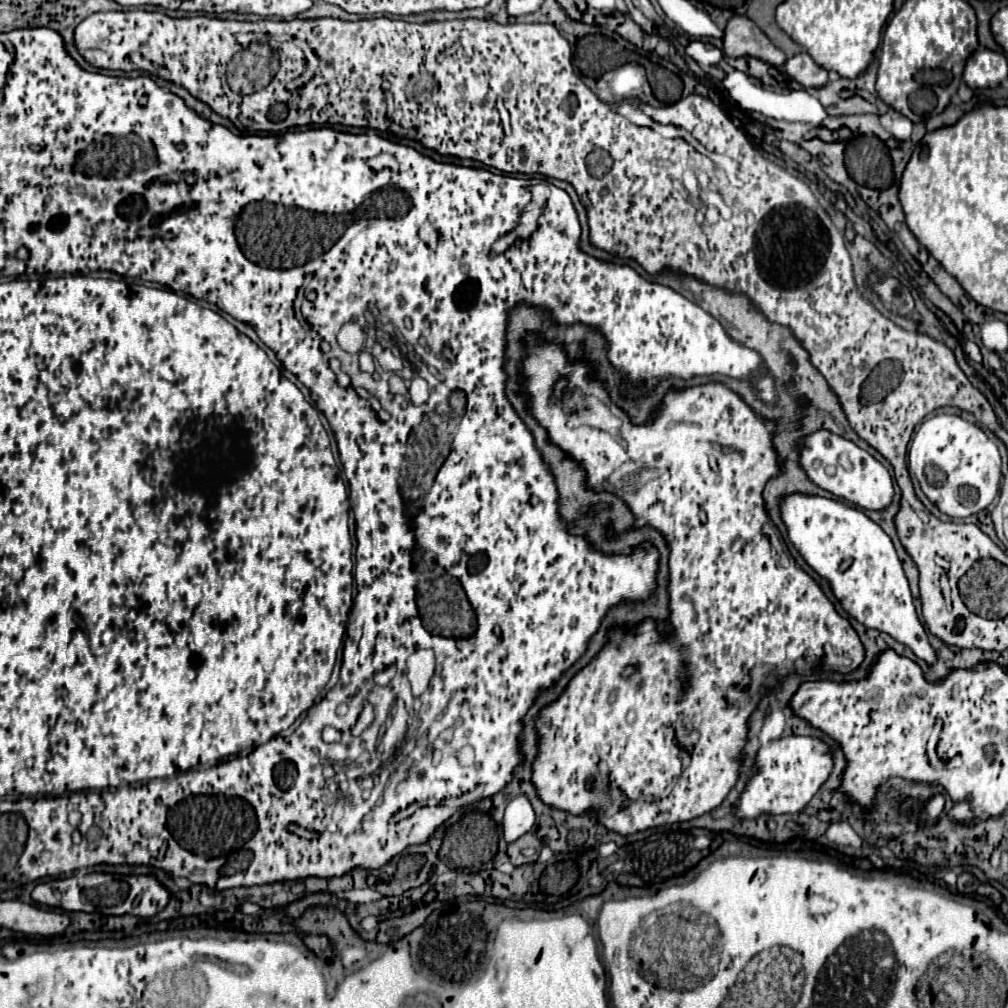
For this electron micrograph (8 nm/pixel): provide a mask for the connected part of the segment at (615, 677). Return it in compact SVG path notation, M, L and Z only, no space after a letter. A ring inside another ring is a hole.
M527 333L525 337L523 337L523 349L525 349L525 357L523 357L523 361L521 361L521 389L519 389L519 393L521 395L525 395L527 397L527 411L539 421L539 425L547 431L547 435L549 435L549 441L553 443L553 445L557 445L569 459L573 459L573 461L577 461L581 467L583 467L583 471L585 471L585 481L588 488L594 489L599 483L601 483L604 480L607 480L609 478L609 475L615 471L615 469L619 469L619 467L623 467L625 463L643 463L647 469L651 469L653 473L651 475L647 475L645 477L645 483L639 487L639 493L637 495L633 495L633 497L629 497L629 501L625 501L627 503L627 507L631 509L631 513L633 513L633 527L643 527L643 525L651 525L653 529L657 529L661 535L663 535L663 539L667 541L667 545L669 545L669 585L667 585L667 591L669 591L669 611L671 611L671 615L669 615L669 625L671 625L671 631L659 631L657 629L657 621L653 621L653 619L645 619L643 623L637 623L633 629L627 629L625 625L621 625L619 627L619 631L617 629L613 629L613 631L609 631L609 639L607 639L607 643L603 645L603 649L591 659L591 663L587 663L581 671L577 671L575 675L573 675L573 679L569 681L569 685L565 687L565 691L559 695L559 699L557 701L553 701L551 705L547 705L545 707L545 715L547 715L547 719L551 721L551 725L547 725L547 731L543 731L543 733L537 733L537 737L539 737L539 741L537 741L537 757L535 757L535 761L533 761L533 775L531 775L531 783L535 785L535 789L537 789L537 797L545 803L545 805L549 805L549 807L553 807L553 809L561 809L561 811L567 811L567 813L571 813L571 815L585 815L585 813L589 813L591 811L591 787L589 787L589 779L587 779L587 771L597 771L597 761L599 759L603 759L607 765L609 765L609 773L607 773L607 781L609 781L609 785L617 785L617 789L629 799L629 805L627 807L623 807L623 809L619 809L619 811L615 811L613 813L613 817L599 817L599 821L601 821L601 825L605 825L607 829L611 829L611 831L617 831L617 833L621 833L621 835L629 835L629 833L637 833L637 831L643 831L643 829L649 829L649 827L659 827L659 825L665 825L665 823L677 823L677 821L689 821L689 819L695 819L695 817L699 817L699 815L703 815L703 813L709 813L709 811L713 811L713 809L717 809L723 801L725 801L725 797L729 795L729 791L735 787L735 783L737 783L737 779L739 779L739 767L741 767L741 757L743 757L743 747L745 747L745 743L747 743L747 731L749 731L749 717L751 717L751 713L753 713L753 709L743 709L743 707L727 707L727 703L725 703L725 699L723 699L723 695L725 695L725 691L727 691L727 687L735 687L737 691L747 691L749 689L749 685L751 685L751 681L753 681L753 669L755 667L763 667L763 665L773 665L773 667L777 667L777 683L775 683L775 687L777 685L781 685L781 681L787 677L787 675L791 675L793 673L793 663L797 661L797 659L805 659L807 663L811 663L811 665L819 665L821 663L821 659L825 657L825 645L827 643L831 643L831 647L833 647L833 651L835 653L839 653L839 655L843 655L843 657L847 657L847 659L851 659L851 667L849 669L843 669L843 671L847 671L847 673L851 673L851 671L855 671L855 669L859 669L859 665L863 663L863 659L865 659L865 647L863 647L863 643L861 643L861 639L859 639L859 635L857 635L857 631L851 627L851 623L847 621L847 619L843 619L837 611L835 611L835 607L833 607L833 603L827 599L827 595L823 593L823 589L821 589L821 585L811 577L811 575L807 575L801 567L799 567L795 562L790 564L790 567L783 567L781 565L781 557L777 555L777 551L771 547L771 543L769 543L769 537L763 533L763 525L765 525L765 521L769 519L769 513L767 513L767 507L765 507L765 499L763 499L763 489L765 489L765 485L767 485L767 481L769 479L773 479L773 477L777 477L779 475L779 469L781 469L781 461L779 461L779 455L777 455L777 449L775 449L775 445L773 445L773 433L777 431L777 423L773 421L773 419L761 419L759 415L755 415L755 411L737 395L737 393L733 393L725 383L719 383L719 381L711 381L711 383L703 383L703 385L695 385L695 387L683 387L683 389L675 389L675 387L671 387L667 393L665 393L665 397L663 397L663 401L657 405L657 409L655 409L655 415L653 415L653 419L649 421L649 423L633 423L631 419L629 419L629 415L621 409L621 407L617 407L617 405L613 405L613 411L615 411L615 416L611 412L611 407L609 403L603 403L600 400L589 396L586 397L583 395L582 391L579 391L579 389L587 389L591 395L595 395L595 397L609 397L609 391L605 389L605 383L599 379L599 375L595 375L595 363L593 361L589 361L589 359L585 359L585 355L581 355L579 359L575 359L575 361L571 361L569 359L569 355L567 355L567 351L565 351L565 345L563 343L553 343L553 341L547 341L541 333ZM561 379L567 379L569 381L569 385L567 385L567 389L565 389L565 397L567 397L567 400L562 400L561 403L557 403L557 401L553 401L553 393L555 393L555 383L557 381L561 381ZM580 425L588 425L593 428L585 427L584 429L576 429L576 430L570 430L567 426L580 426ZM711 455L715 456L715 461L717 461L717 465L715 465L715 469L711 469L711 465L709 465L709 457ZM733 537L735 539L741 539L745 541L745 545L743 545L743 549L741 551L733 551L731 549L731 545L729 545L729 541L733 541ZM627 665L635 665L635 671L633 671L633 675L629 675L629 677L625 677L623 675L623 671L625 671L625 667ZM681 713L685 713L685 717L691 721L691 727L693 729L697 729L699 731L699 741L693 745L693 747L683 747L679 741L677 741L677 737L675 737L675 725L677 725L677 715L681 715Z

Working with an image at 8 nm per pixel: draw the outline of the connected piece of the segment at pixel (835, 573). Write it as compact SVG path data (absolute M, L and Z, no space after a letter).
M791 495L791 497L787 497L783 501L781 511L783 511L783 521L787 525L787 531L789 531L789 539L799 549L799 553L803 555L803 559L821 577L829 579L831 589L833 589L835 597L841 601L843 609L851 617L855 617L861 625L865 625L869 629L883 631L883 633L891 635L893 639L897 639L899 643L907 645L909 649L913 649L913 653L919 659L923 659L929 667L933 667L937 663L937 651L927 641L927 633L925 633L923 625L917 619L907 577L903 573L901 561L899 561L897 553L895 553L895 547L893 547L889 535L877 523L873 523L863 511L859 511L855 507L849 507L849 505L841 503L841 501L825 499L825 497Z

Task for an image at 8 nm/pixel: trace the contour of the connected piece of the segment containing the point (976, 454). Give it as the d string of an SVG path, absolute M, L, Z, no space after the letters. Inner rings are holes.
M941 413L923 421L923 425L917 429L909 447L909 473L917 477L923 493L939 507L941 513L961 519L983 511L997 497L1001 483L1001 455L997 445L975 423L965 421L959 415Z

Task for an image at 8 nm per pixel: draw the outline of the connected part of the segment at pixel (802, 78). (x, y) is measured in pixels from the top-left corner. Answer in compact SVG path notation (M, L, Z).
M799 53L787 59L783 65L785 73L799 81L803 87L823 87L827 83L827 71L819 67L809 53Z

